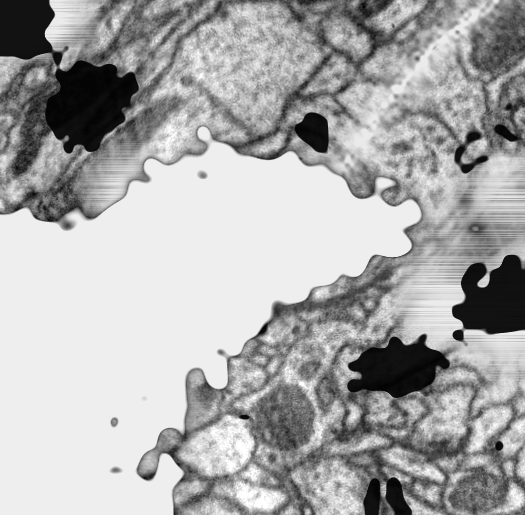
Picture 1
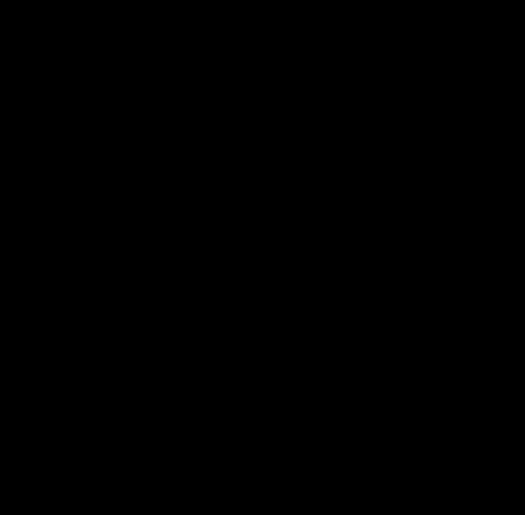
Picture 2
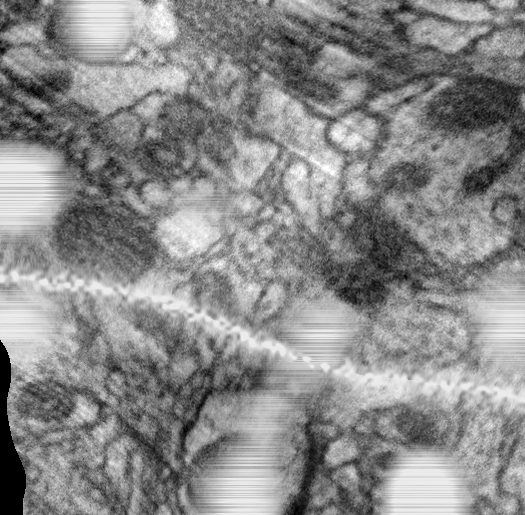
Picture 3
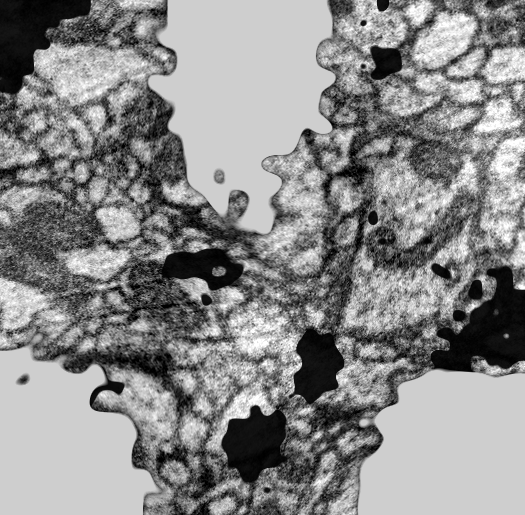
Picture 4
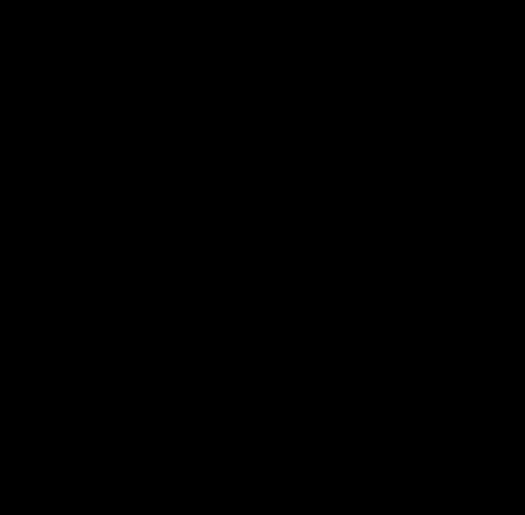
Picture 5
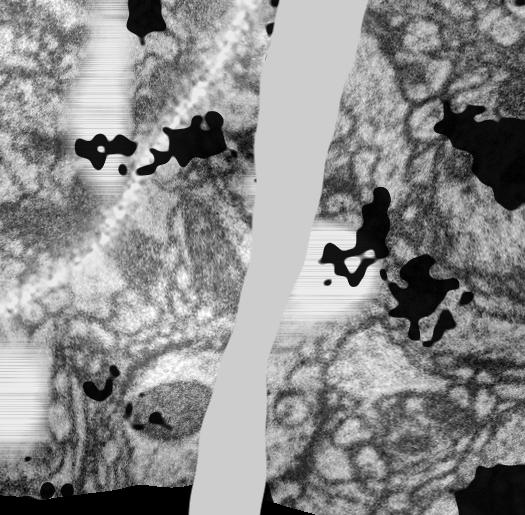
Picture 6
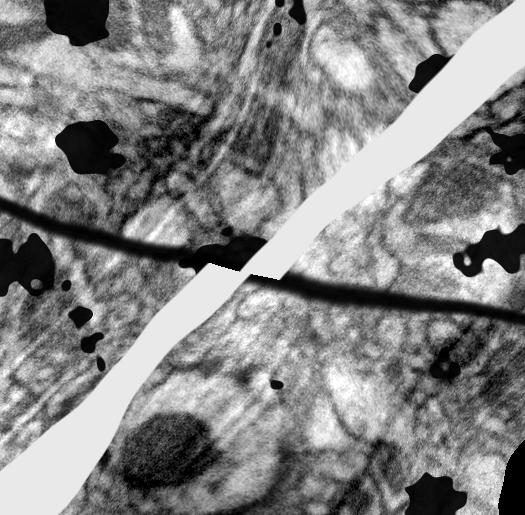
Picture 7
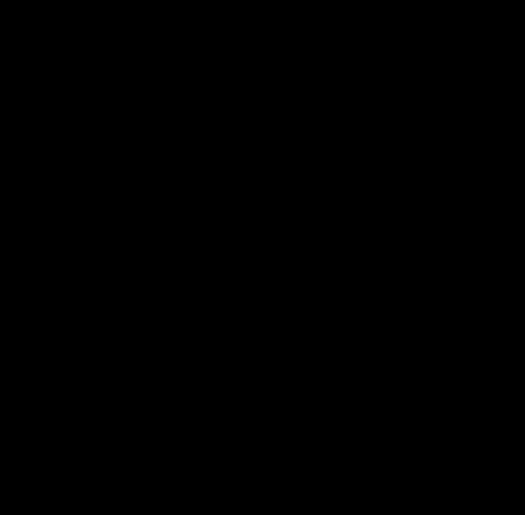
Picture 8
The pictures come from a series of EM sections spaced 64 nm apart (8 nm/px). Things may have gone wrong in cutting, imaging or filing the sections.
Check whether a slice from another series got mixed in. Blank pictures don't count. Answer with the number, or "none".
1

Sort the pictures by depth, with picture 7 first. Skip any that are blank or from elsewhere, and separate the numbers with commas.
7, 3, 6, 4

